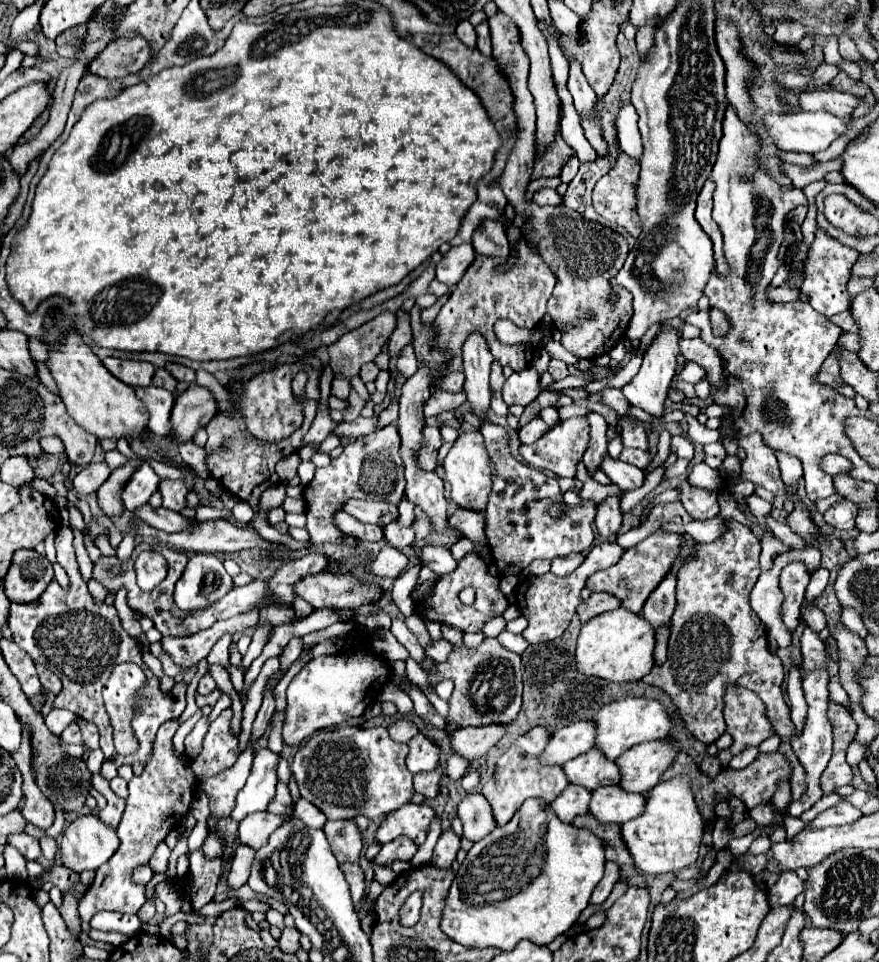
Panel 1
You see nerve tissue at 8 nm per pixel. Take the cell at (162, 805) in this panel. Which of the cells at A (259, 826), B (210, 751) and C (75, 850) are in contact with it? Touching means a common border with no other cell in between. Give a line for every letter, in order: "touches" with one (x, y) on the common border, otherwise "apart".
A: apart
B: touches (194, 774)
C: touches (113, 852)

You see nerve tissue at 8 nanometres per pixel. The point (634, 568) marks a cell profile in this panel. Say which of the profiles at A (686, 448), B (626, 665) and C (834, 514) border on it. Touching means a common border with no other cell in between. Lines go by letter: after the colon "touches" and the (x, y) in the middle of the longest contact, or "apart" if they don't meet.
A: apart
B: touches (630, 611)
C: apart

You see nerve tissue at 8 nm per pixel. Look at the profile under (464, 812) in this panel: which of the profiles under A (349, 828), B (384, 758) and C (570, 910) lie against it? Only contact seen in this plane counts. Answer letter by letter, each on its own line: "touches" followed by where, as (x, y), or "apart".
A: apart
B: apart
C: touches (486, 835)

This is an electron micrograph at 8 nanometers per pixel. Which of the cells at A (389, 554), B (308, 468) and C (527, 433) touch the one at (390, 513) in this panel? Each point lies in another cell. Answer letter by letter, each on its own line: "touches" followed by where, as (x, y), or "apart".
A: apart
B: apart
C: apart

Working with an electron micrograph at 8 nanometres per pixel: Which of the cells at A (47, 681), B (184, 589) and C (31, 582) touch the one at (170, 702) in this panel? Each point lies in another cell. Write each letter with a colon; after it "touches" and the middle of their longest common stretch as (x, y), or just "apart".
A: touches (54, 672)
B: apart
C: touches (36, 599)

